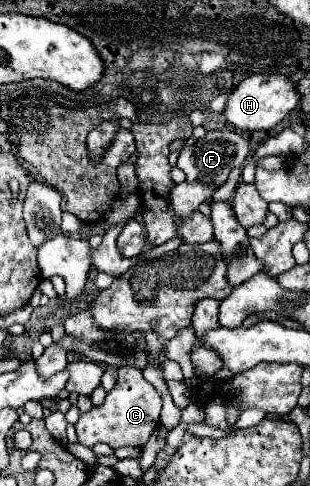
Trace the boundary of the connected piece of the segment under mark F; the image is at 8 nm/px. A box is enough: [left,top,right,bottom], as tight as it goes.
[177,130,249,188]

